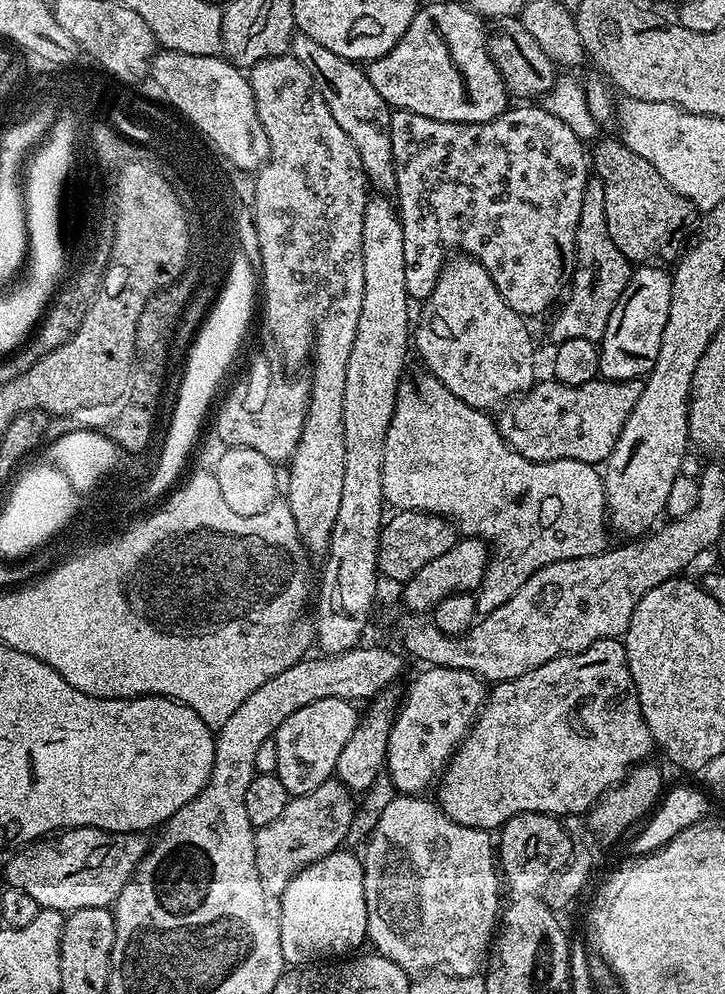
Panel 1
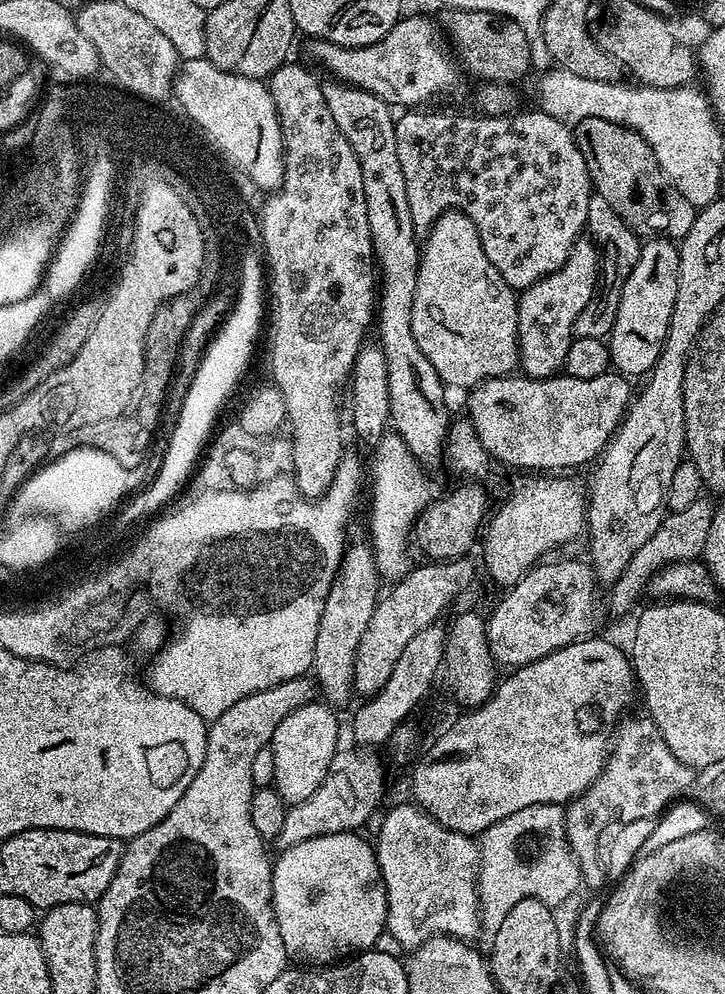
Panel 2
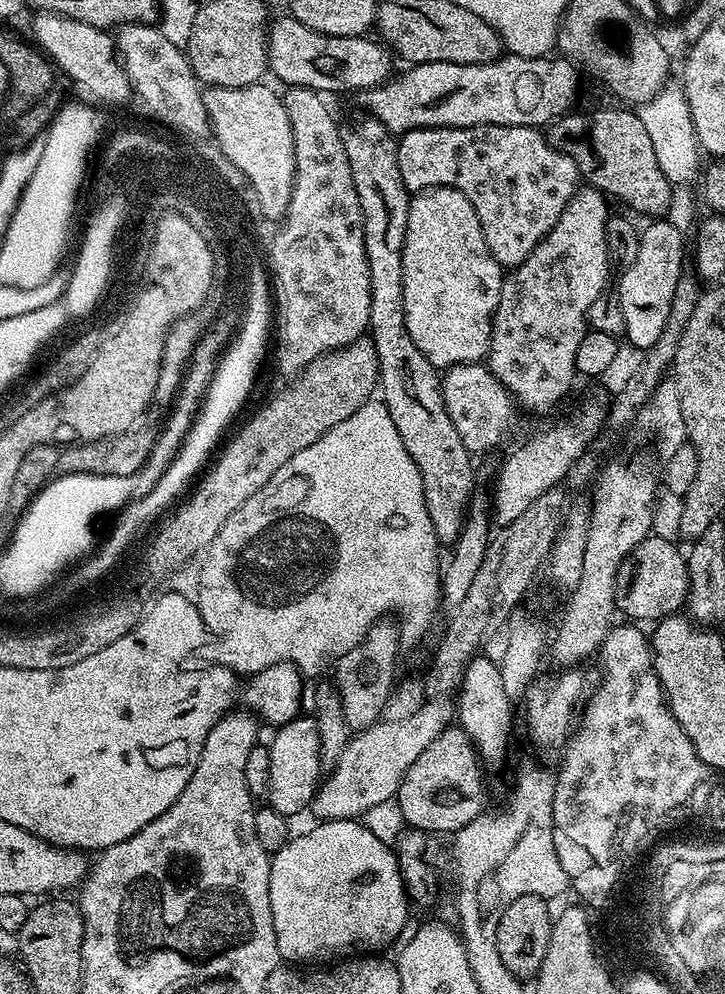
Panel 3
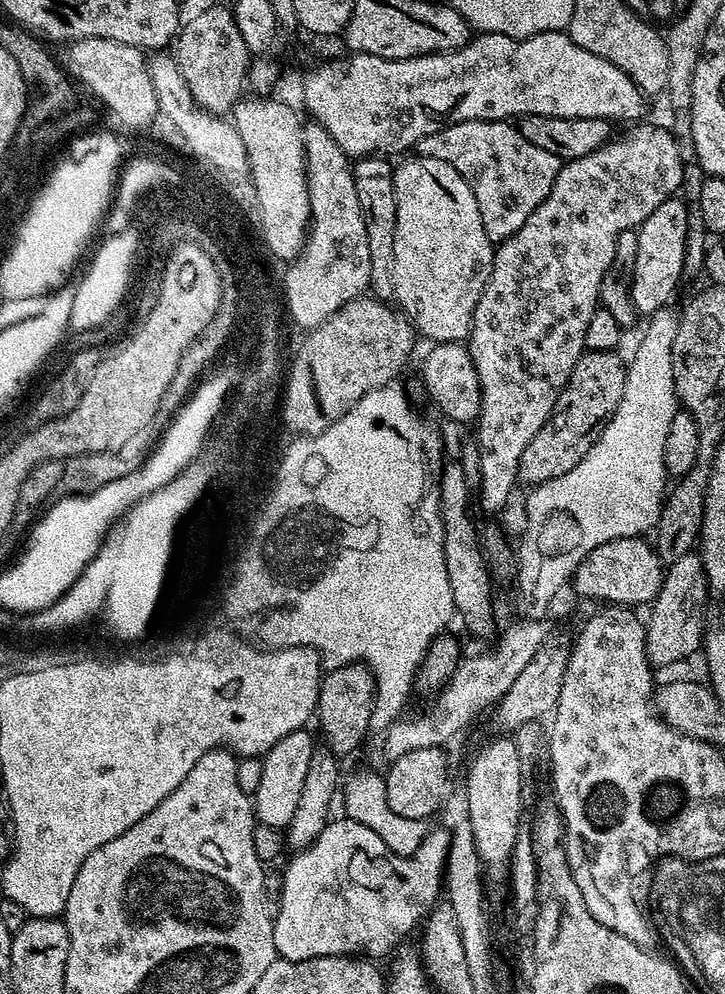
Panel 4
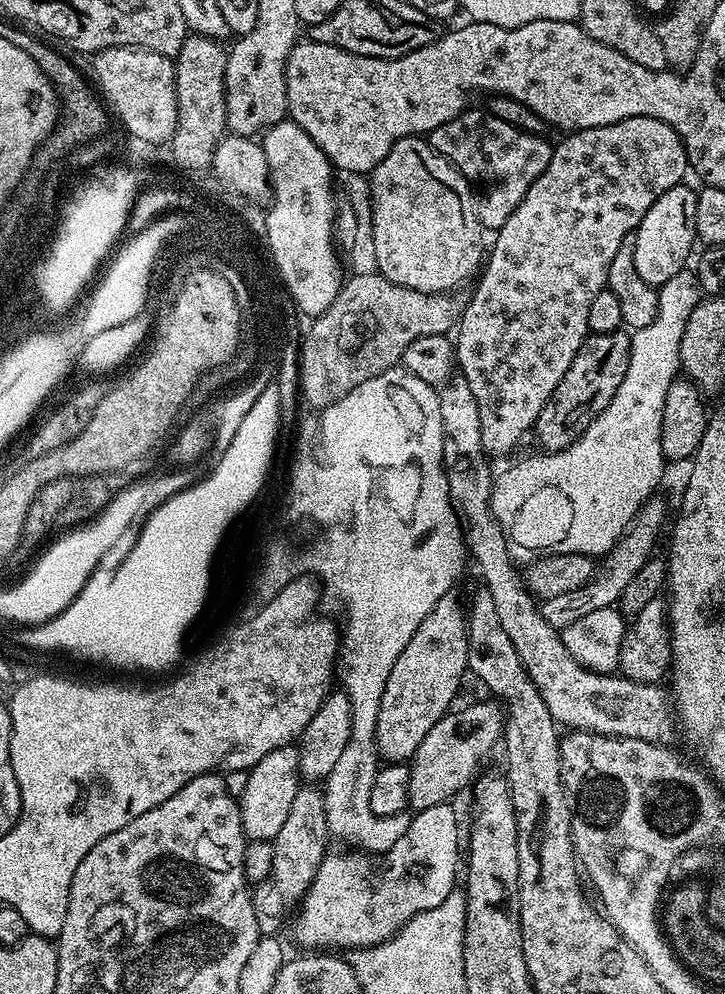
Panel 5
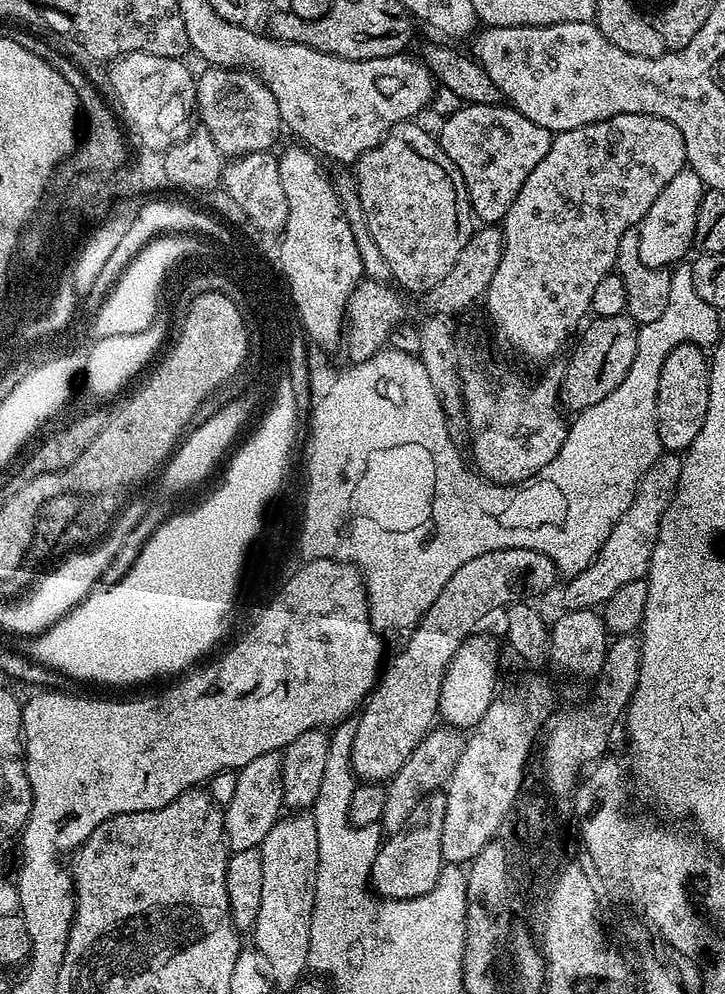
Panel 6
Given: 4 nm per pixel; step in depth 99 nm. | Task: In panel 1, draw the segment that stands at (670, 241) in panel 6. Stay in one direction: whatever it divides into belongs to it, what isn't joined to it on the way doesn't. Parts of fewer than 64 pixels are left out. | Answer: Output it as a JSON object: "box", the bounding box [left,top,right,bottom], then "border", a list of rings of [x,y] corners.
{"box":[598,263,672,380],"border":[[[655,263],[637,267],[628,280],[626,290],[612,307],[606,322],[606,334],[598,342],[600,376],[606,380],[639,380],[647,377],[662,346],[662,330],[670,314],[672,272]]]}

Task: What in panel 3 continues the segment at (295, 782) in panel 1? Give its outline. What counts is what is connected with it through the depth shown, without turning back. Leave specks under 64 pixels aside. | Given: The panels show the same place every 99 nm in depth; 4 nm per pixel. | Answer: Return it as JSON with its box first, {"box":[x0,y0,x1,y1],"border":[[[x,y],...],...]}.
{"box":[266,714,322,818],"border":[[[301,714],[295,720],[279,725],[276,737],[267,745],[270,754],[270,780],[266,795],[267,807],[278,810],[278,814],[295,818],[307,809],[322,783],[320,767],[320,743],[318,726],[311,715]]]}

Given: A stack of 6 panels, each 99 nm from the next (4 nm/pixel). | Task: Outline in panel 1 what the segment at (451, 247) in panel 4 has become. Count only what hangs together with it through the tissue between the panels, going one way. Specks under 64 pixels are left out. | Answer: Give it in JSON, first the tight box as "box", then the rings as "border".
{"box":[414,254,537,410],"border":[[[467,254],[457,255],[457,260],[449,259],[444,267],[440,269],[440,275],[436,278],[436,285],[428,299],[423,301],[420,312],[420,321],[414,324],[414,348],[420,351],[420,356],[424,359],[423,367],[431,372],[433,376],[437,376],[442,382],[442,386],[446,386],[446,390],[450,390],[450,394],[454,394],[458,398],[462,398],[462,402],[466,402],[475,408],[485,410],[495,409],[497,406],[503,405],[505,402],[511,401],[513,398],[519,397],[528,391],[533,384],[537,383],[536,376],[536,348],[532,345],[532,336],[528,333],[525,317],[519,316],[514,309],[506,302],[506,298],[502,298],[502,294],[498,294],[498,286],[494,286],[494,278],[490,278],[490,274],[480,265],[477,260],[473,260]]]}

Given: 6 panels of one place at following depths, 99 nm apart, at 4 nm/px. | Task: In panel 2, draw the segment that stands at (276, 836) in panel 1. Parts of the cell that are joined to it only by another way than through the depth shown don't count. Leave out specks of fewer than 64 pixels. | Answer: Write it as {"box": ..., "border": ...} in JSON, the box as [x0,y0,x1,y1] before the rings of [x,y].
{"box":[278,751,384,849],"border":[[[337,751],[326,778],[322,778],[322,786],[318,786],[318,790],[314,790],[306,802],[289,807],[282,834],[278,837],[281,849],[326,834],[355,832],[363,829],[370,817],[377,815],[379,808],[376,807],[384,800],[384,768],[378,757],[368,753],[371,751],[356,751],[360,752]]]}

